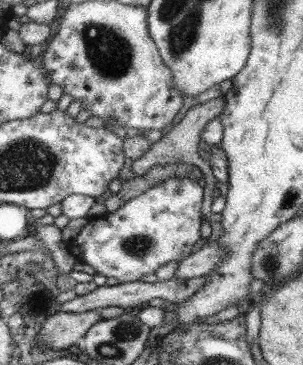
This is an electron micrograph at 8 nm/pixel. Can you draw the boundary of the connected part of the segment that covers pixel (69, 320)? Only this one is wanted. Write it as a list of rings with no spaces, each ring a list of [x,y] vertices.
[[[98,310],[75,314],[61,312],[43,323],[43,327],[39,329],[38,341],[46,349],[67,349],[81,343],[91,327],[101,320]]]

